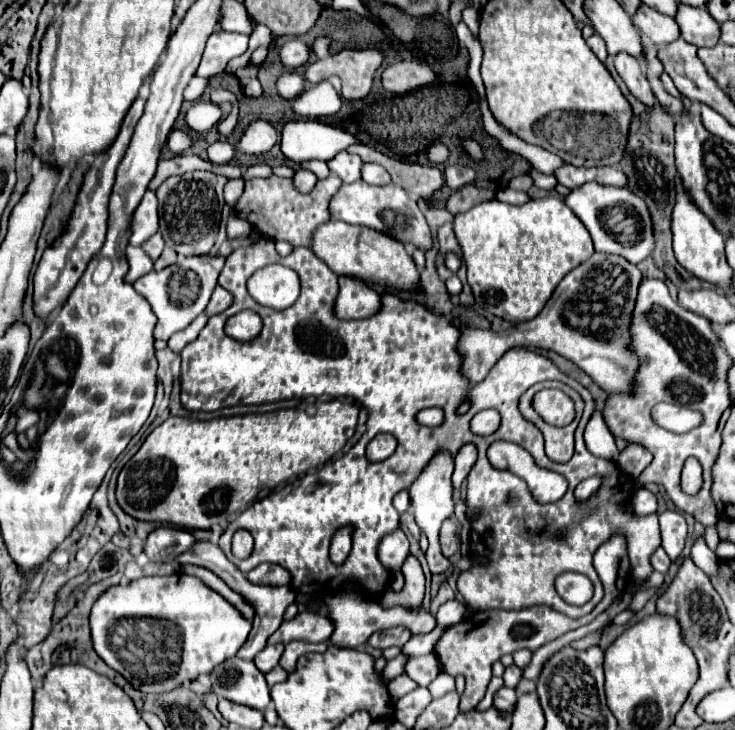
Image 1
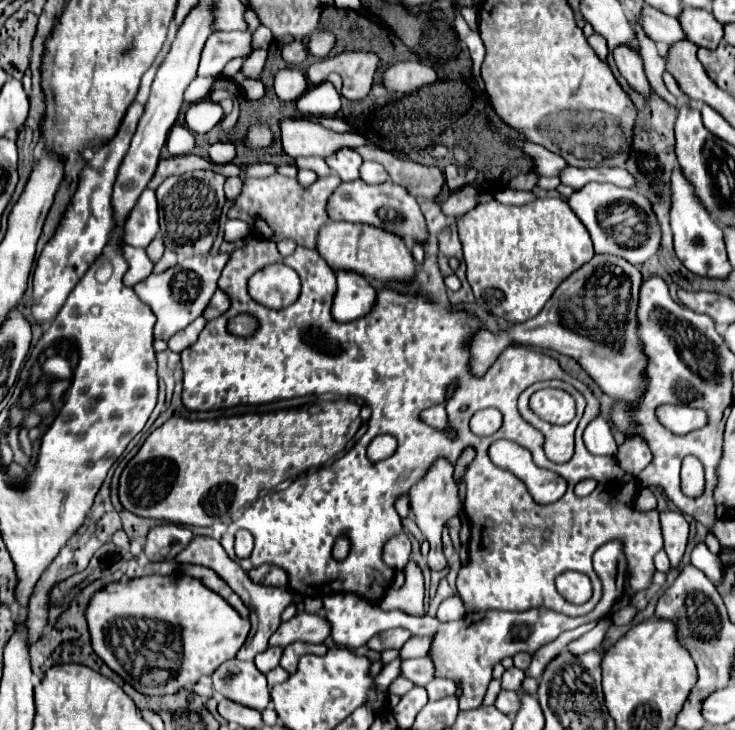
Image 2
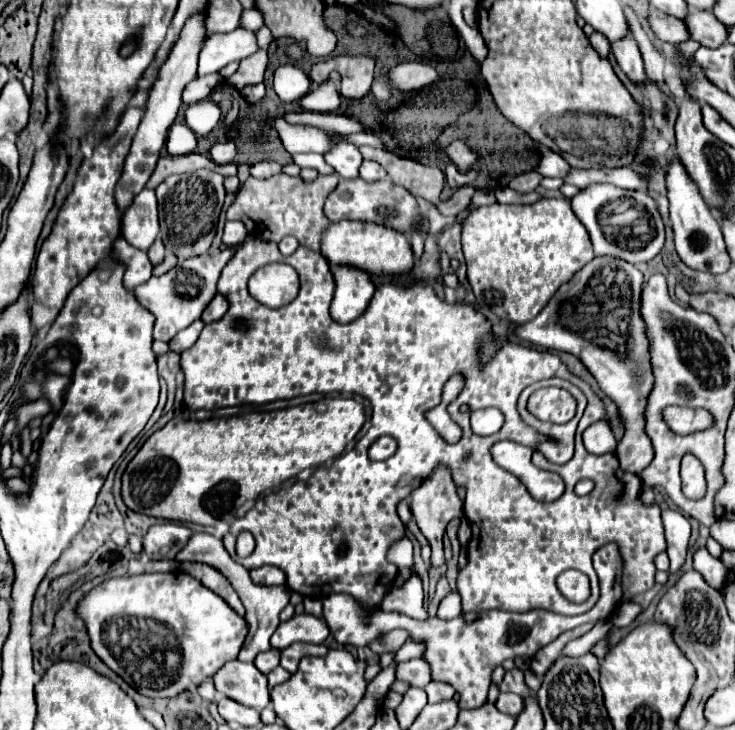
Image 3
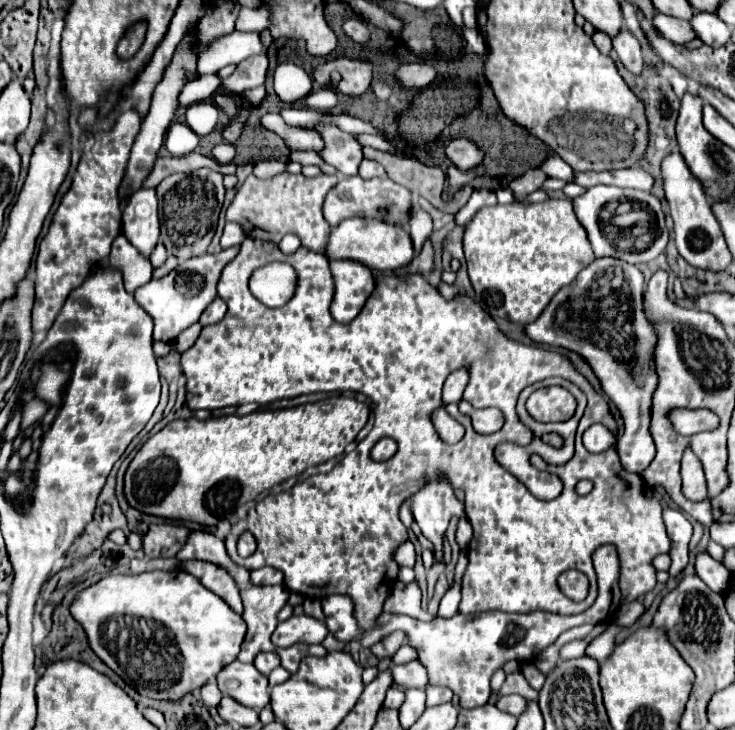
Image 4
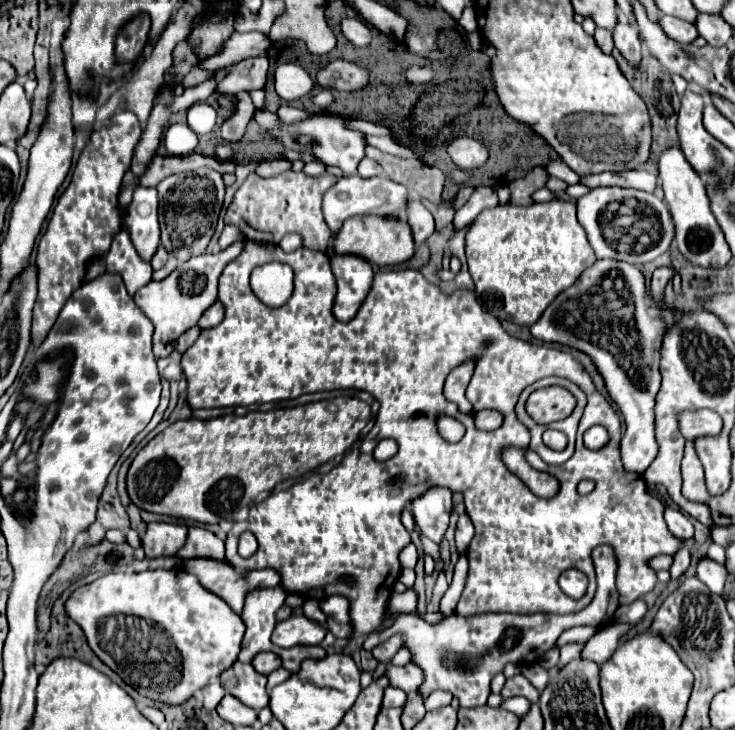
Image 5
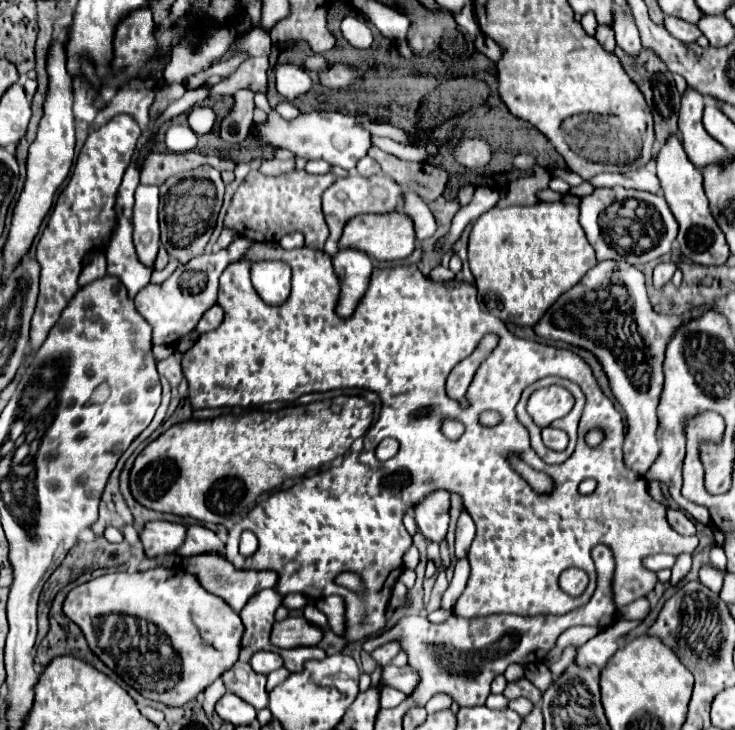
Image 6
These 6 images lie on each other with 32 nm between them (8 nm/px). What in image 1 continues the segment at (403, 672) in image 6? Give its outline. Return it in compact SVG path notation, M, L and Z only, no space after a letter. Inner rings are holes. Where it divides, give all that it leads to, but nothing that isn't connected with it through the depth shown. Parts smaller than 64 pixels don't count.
M426 654L426 656L418 656L408 660L406 670L404 670L414 682L418 682L420 686L428 686L438 674L440 674L440 662L434 654Z

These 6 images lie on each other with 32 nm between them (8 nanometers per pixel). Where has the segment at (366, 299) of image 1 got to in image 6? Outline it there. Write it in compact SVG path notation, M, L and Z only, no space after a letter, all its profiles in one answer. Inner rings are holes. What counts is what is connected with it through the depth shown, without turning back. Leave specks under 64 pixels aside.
M338 252L332 258L332 264L340 282L336 314L340 318L348 318L356 312L358 302L364 298L366 288L370 286L374 264L370 256L364 256L364 252Z

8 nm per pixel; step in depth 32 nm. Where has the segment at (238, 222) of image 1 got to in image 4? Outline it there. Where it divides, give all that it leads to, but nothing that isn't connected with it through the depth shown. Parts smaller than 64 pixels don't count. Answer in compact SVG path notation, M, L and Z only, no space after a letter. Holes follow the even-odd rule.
M226 222L226 228L224 228L224 234L222 234L220 244L222 244L222 248L238 246L238 244L244 242L244 238L246 238L246 232L244 232L244 228L242 228L240 224L236 224L236 222Z

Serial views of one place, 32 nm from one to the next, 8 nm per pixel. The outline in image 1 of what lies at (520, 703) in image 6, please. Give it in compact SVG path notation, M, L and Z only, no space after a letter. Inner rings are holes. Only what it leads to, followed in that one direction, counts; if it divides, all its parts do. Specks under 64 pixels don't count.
M502 686L496 694L494 694L494 708L500 710L512 710L516 704L516 692L512 688Z

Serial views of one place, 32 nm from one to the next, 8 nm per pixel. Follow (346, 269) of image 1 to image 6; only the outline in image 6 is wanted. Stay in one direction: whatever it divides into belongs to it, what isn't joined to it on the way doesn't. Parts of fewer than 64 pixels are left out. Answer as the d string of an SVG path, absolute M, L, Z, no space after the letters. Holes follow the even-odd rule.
M364 214L364 216L354 216L352 220L346 222L344 232L338 240L338 248L340 250L360 250L366 252L368 256L372 256L378 262L396 262L402 258L408 258L414 252L414 228L412 228L412 220L408 216L402 214L380 214L380 216L372 216L372 214Z

